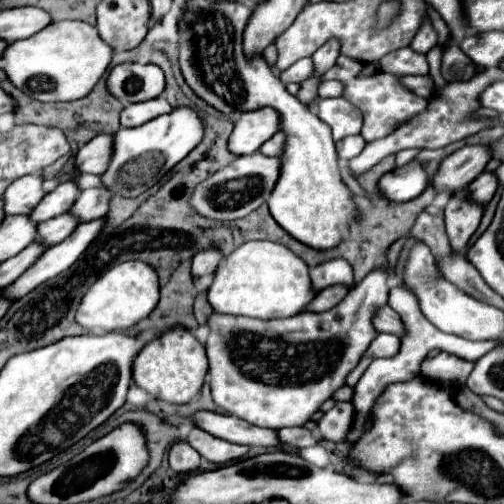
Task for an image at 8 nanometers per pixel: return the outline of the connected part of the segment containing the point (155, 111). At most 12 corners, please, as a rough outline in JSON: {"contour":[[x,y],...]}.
{"contour":[[164,97],[128,105],[122,127],[138,127],[168,113]]}

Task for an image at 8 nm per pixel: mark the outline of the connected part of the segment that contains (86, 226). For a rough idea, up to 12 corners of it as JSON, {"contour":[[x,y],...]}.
{"contour":[[108,217],[80,223],[16,283],[16,299],[60,275],[100,235]]}

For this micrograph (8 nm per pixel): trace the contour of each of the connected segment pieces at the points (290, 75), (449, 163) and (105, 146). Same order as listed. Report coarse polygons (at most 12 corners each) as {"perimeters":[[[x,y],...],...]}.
{"perimeters":[[[304,57],[280,73],[282,83],[302,83],[312,75]],[[466,145],[442,161],[432,185],[456,193],[492,159],[490,145]],[[96,135],[76,153],[80,173],[106,173],[114,141]]]}

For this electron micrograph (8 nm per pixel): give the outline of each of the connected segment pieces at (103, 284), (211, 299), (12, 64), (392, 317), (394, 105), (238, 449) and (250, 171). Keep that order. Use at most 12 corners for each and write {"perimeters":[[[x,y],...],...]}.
{"perimeters":[[[148,263],[114,265],[84,293],[76,323],[126,331],[160,297]],[[248,241],[214,271],[214,313],[282,319],[314,299],[306,263]],[[84,21],[50,23],[2,55],[36,101],[86,97],[112,47]],[[388,305],[376,309],[372,325],[380,333],[404,335],[400,317]],[[340,55],[324,81],[338,79],[364,113],[374,141],[424,111],[426,99],[396,75],[360,77],[362,63]],[[198,427],[188,443],[212,463],[244,457],[250,447],[216,439]],[[242,155],[202,181],[192,207],[246,217],[270,199],[282,159]]]}

